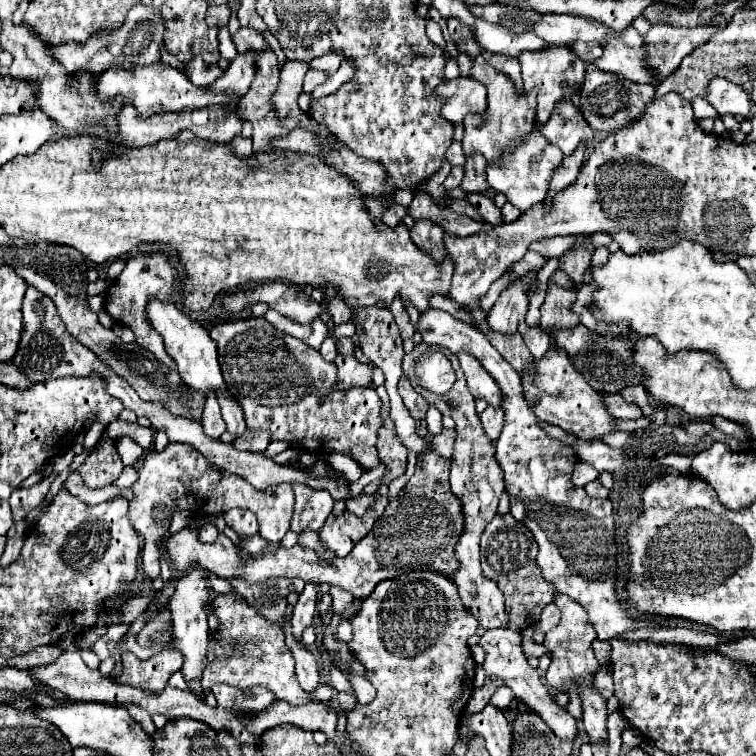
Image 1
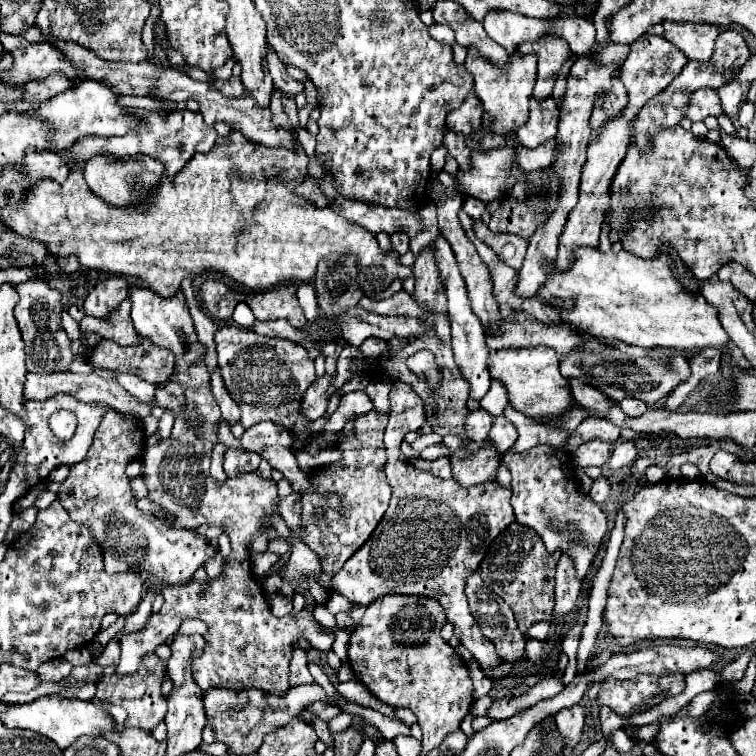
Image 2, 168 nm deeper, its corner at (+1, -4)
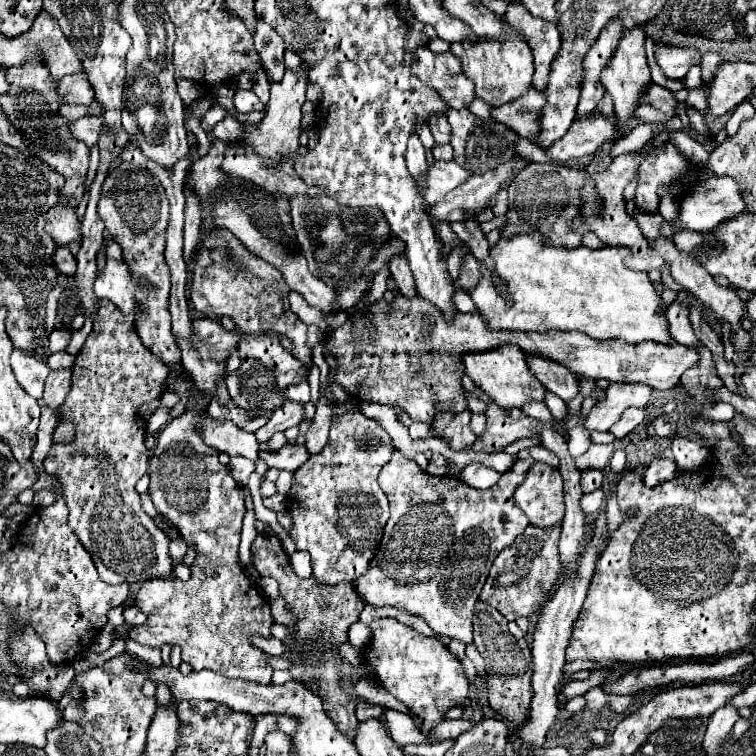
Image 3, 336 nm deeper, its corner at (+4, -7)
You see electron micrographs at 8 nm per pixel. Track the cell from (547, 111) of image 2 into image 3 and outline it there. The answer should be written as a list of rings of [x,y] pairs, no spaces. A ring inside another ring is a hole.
[[[529,87],[521,99],[513,99],[513,103],[505,103],[499,107],[491,107],[491,117],[499,123],[505,123],[513,131],[519,131],[521,137],[533,137],[539,129],[539,109],[545,103],[545,95]]]

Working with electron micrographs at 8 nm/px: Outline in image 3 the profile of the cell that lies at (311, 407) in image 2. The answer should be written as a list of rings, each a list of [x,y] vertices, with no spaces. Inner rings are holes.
[[[285,401],[267,421],[267,425],[263,425],[261,429],[255,431],[255,437],[259,443],[271,439],[271,435],[275,431],[285,431],[289,427],[297,427],[303,419],[303,403],[293,403],[293,401]]]

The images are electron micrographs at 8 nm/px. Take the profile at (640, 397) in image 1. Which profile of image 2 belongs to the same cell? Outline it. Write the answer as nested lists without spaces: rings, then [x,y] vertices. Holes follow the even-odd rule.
[[[626,398],[620,402],[620,408],[628,414],[628,416],[640,416],[648,410],[648,406],[642,402],[642,400],[636,400],[636,398]]]

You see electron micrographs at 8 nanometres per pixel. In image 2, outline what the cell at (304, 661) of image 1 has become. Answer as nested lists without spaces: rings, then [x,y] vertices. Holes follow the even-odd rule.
[[[315,719],[312,723],[314,730],[316,730],[316,734],[324,744],[328,744],[328,746],[332,746],[332,736],[330,736],[330,732],[328,732],[328,724],[324,720]]]

